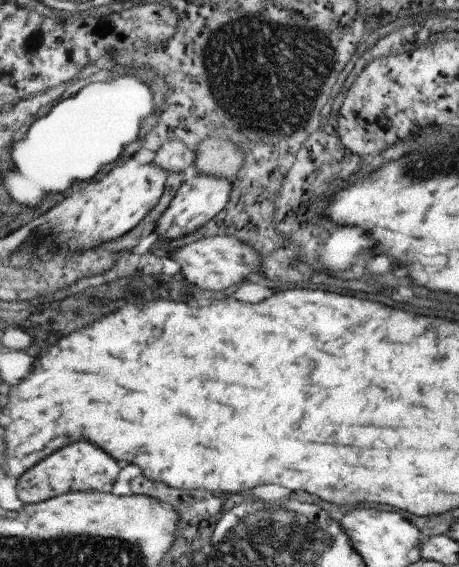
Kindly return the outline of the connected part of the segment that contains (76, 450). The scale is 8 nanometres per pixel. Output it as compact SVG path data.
M79 441L57 450L35 467L27 470L18 479L17 491L20 500L25 504L40 504L69 492L111 493L121 473L121 465L109 453L105 453L101 447L89 441Z

